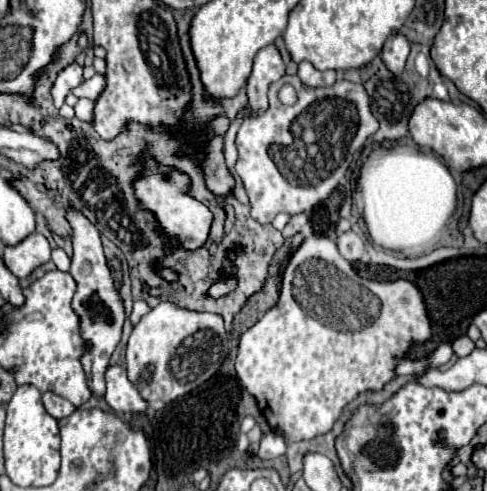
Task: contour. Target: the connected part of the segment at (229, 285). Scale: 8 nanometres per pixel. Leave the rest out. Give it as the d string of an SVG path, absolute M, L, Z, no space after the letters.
M230 277L226 283L216 283L216 285L212 285L210 295L212 295L212 297L220 297L220 295L224 295L224 293L232 291L234 287L236 287L236 279L234 279L234 277Z

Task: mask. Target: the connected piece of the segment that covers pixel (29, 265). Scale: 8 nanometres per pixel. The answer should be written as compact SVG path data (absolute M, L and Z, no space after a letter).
M30 233L26 239L22 239L16 245L4 245L2 255L6 267L18 277L28 277L38 265L46 263L50 259L50 245L48 239L40 233Z

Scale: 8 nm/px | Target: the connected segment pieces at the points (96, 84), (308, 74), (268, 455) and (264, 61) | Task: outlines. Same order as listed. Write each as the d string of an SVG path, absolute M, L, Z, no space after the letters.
M94 75L90 81L84 81L84 85L86 85L86 91L82 91L82 89L78 87L78 89L74 89L74 95L78 95L78 97L88 97L88 99L96 101L98 95L102 93L102 89L104 89L104 77L102 77L102 75Z
M302 61L298 67L298 77L304 81L304 85L308 87L324 87L324 85L332 85L338 79L338 73L328 69L328 71L318 71L312 63Z
M270 433L268 437L264 437L260 441L260 449L258 449L258 457L260 459L276 459L280 455L286 453L286 441L280 433Z
M266 45L254 57L254 67L248 79L248 105L252 113L260 113L264 105L268 105L268 85L280 79L286 73L286 65L282 61L276 45Z

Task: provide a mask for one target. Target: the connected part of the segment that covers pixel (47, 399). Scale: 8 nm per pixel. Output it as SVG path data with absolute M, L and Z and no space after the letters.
M48 391L48 393L44 393L42 403L44 403L46 411L48 411L54 419L64 419L64 417L72 415L72 413L74 413L74 409L76 409L68 399L64 399L64 397L56 395L56 393L50 393L50 391Z

